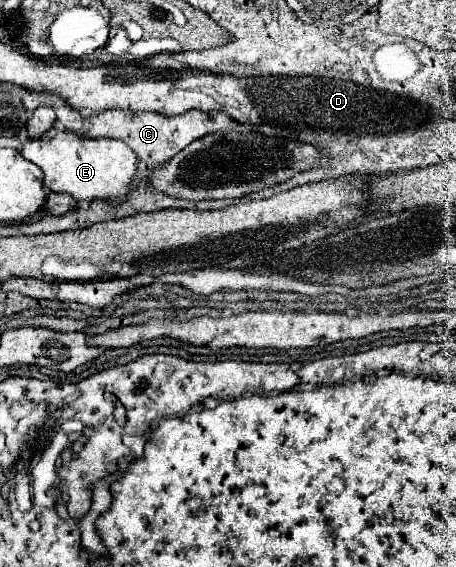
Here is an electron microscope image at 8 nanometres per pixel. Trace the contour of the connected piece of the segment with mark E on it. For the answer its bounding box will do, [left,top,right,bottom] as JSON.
[23,128,137,204]

